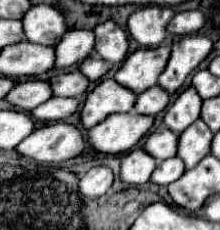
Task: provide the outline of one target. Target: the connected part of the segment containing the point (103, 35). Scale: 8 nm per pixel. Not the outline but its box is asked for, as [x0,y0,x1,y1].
[95,21,129,63]

